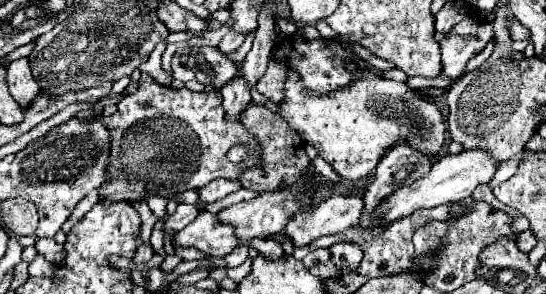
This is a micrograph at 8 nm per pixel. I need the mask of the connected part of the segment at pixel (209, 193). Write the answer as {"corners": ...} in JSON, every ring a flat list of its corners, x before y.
{"corners":[[224,178,212,180,210,184,206,184,204,188,198,190,200,198,198,198,198,204,196,204,196,206,200,208,200,206,204,206,204,204,212,204,212,202,216,202,216,200,222,200,222,198,226,198,228,194,232,194,234,190,240,190,240,188,242,188,242,184,236,180,224,180]]}

